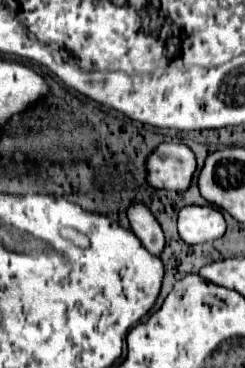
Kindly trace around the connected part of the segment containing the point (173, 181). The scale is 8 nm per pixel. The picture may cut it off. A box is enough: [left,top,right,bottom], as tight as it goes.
[146,144,196,190]

